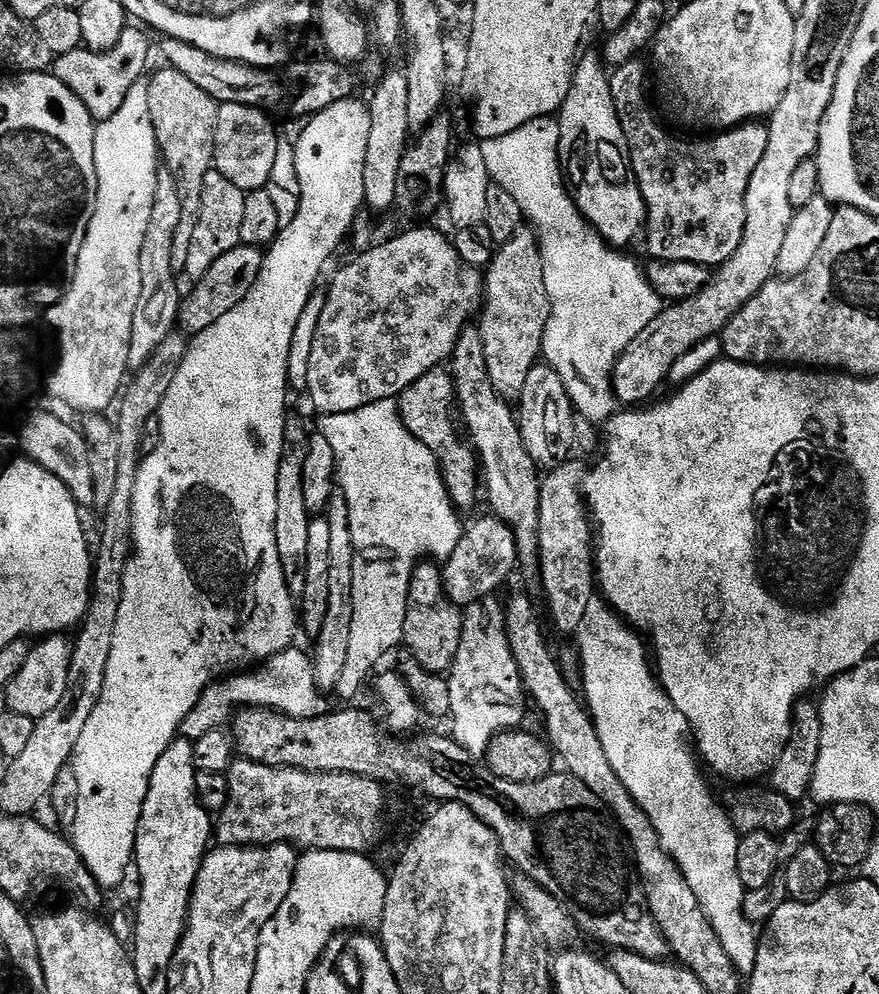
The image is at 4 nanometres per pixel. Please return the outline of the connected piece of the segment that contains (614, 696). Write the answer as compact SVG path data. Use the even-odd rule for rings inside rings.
M594 598L590 606L586 606L582 626L574 636L576 648L580 651L580 676L584 679L582 700L591 713L593 726L597 730L599 741L602 742L607 761L633 796L634 802L650 818L661 840L661 846L681 868L686 882L704 907L706 918L710 920L730 962L741 977L748 978L754 970L754 962L758 962L760 936L758 928L748 921L748 916L744 913L746 889L742 886L742 878L738 878L738 846L741 833L736 831L725 805L721 801L719 804L712 797L712 792L700 773L701 765L694 751L694 740L690 735L686 714L682 714L682 710L674 706L674 702L664 691L664 686L654 671L649 649L645 641L640 641L639 638L641 639L603 599Z

